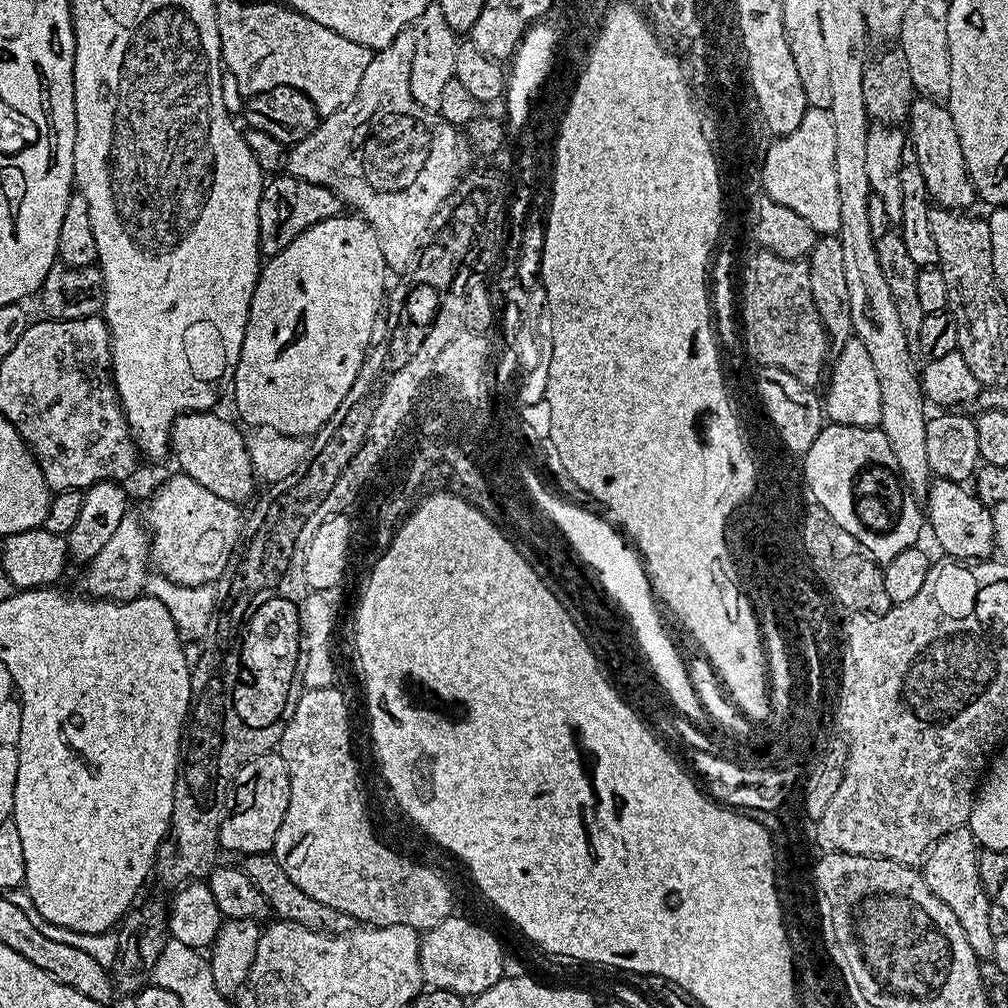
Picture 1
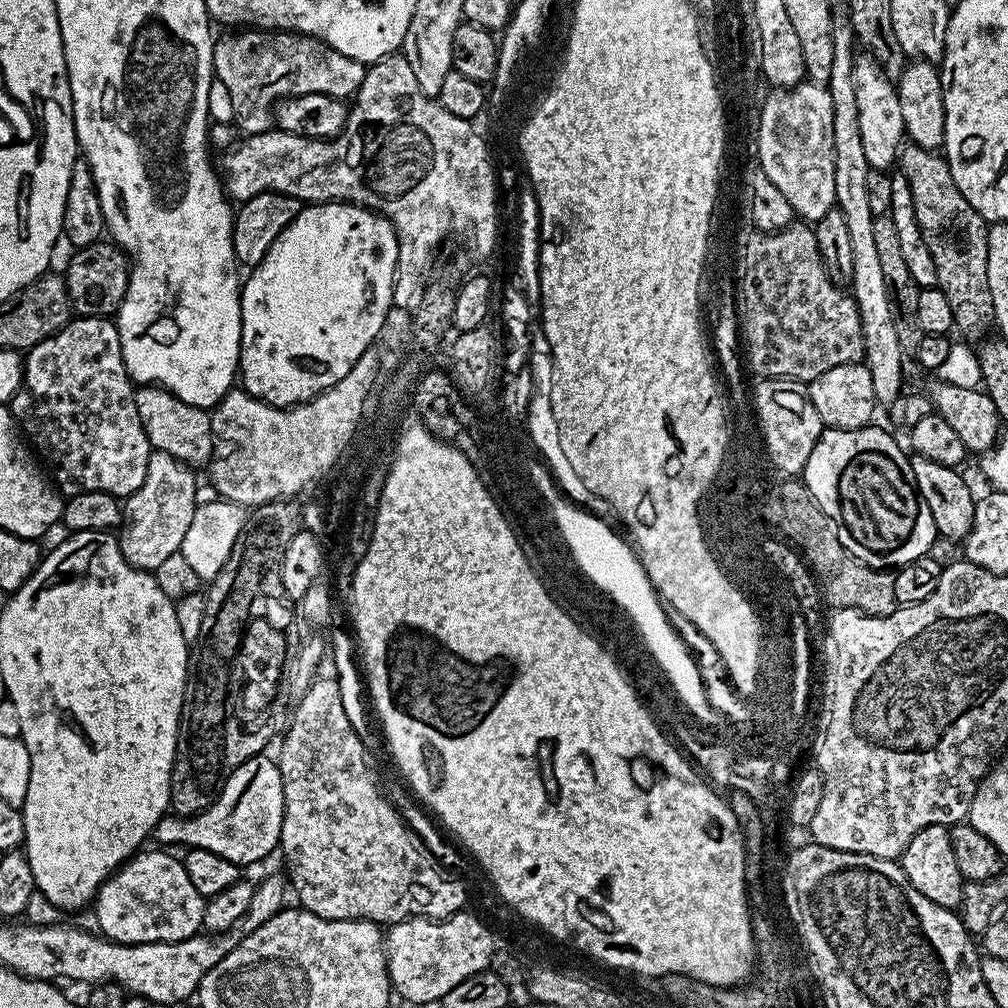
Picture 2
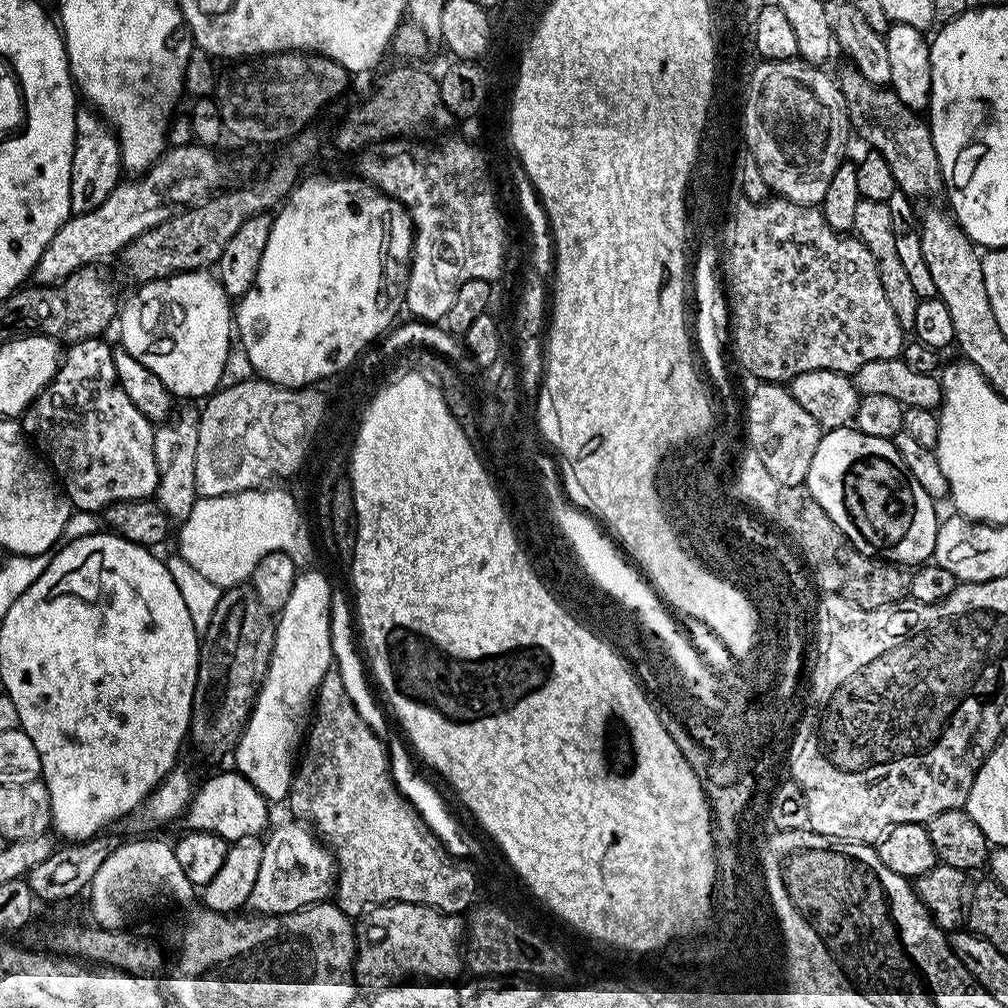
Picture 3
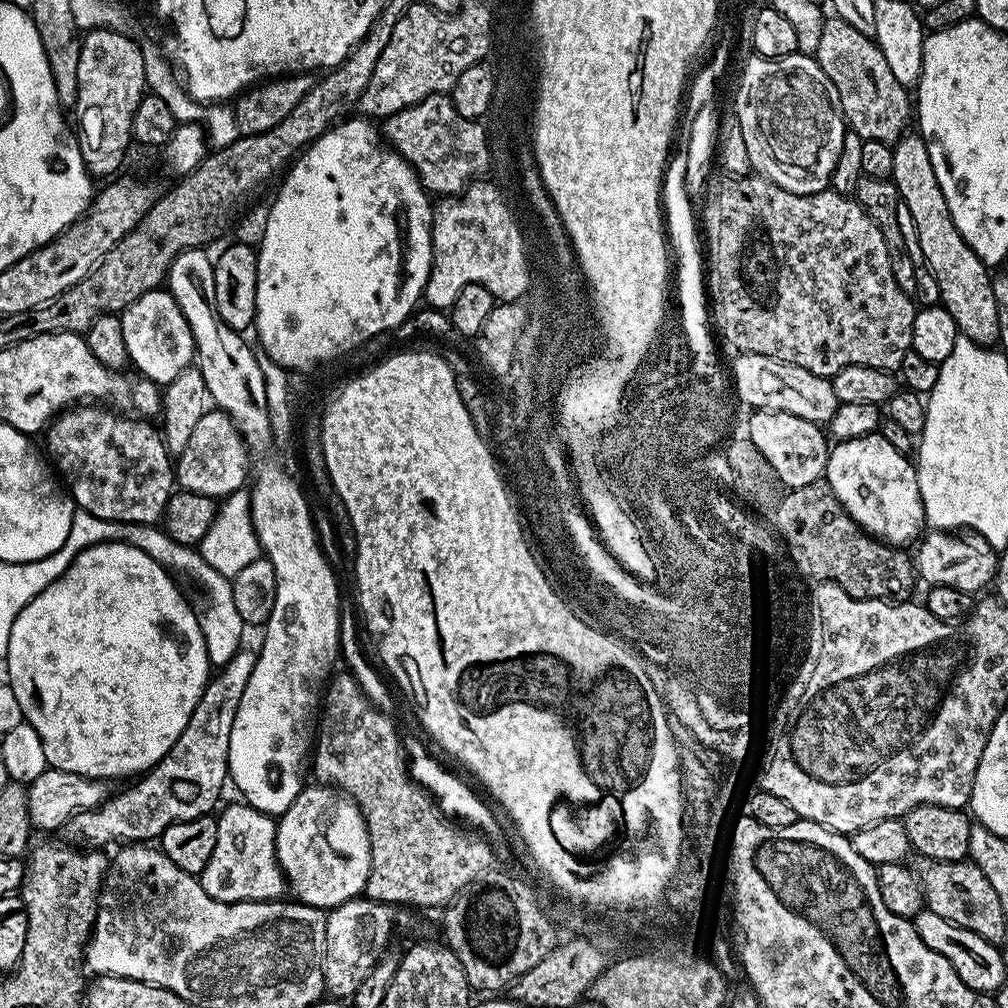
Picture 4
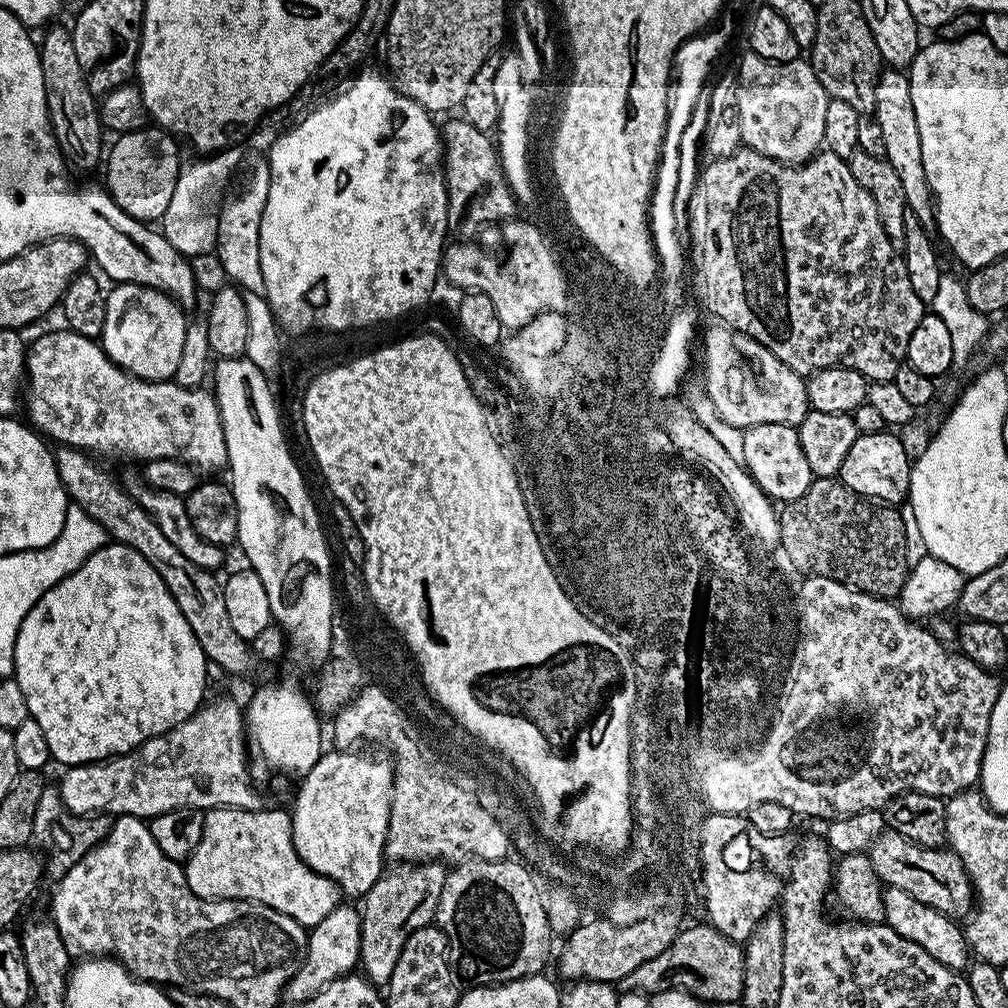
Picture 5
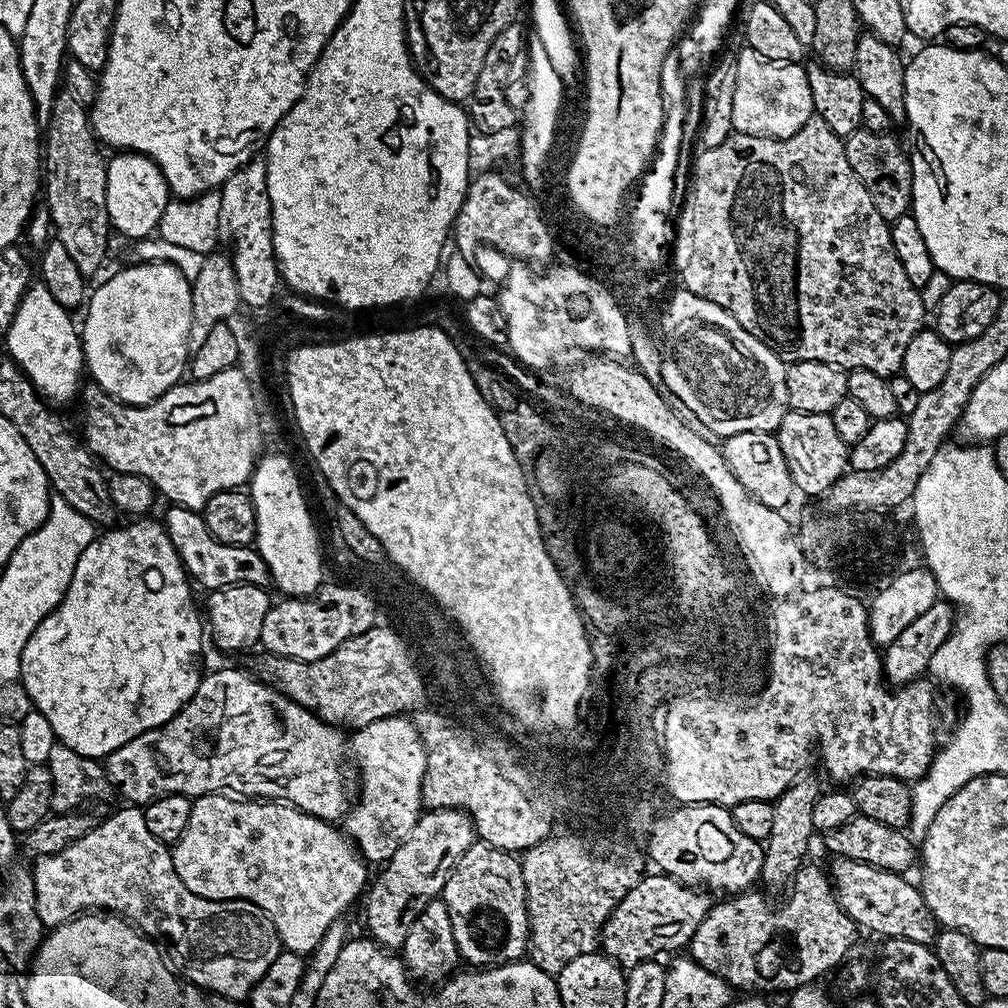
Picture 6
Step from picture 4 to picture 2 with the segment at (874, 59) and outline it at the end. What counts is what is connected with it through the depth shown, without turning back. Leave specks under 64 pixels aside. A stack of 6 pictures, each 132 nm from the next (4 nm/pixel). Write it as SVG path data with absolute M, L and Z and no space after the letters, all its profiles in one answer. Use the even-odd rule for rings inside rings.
M911 142L901 147L898 155L898 172L910 182L910 194L914 198L914 214L918 218L918 226L922 230L922 238L926 246L930 246L930 254L934 258L934 266L938 266L938 286L946 294L946 302L950 302L950 310L954 310L955 327L960 328L964 336L983 337L988 324L993 323L992 295L988 281L988 230L989 221L984 220L966 202L962 190L954 182L950 174L950 166L939 151L923 148Z

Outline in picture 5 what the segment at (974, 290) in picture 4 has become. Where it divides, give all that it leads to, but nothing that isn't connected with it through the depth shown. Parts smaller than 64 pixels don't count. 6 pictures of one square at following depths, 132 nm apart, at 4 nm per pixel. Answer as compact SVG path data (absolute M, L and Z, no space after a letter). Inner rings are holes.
M884 70L876 78L876 89L874 90L874 100L876 111L874 118L878 122L878 126L882 126L882 143L886 146L886 158L890 162L890 166L894 166L894 171L898 173L898 178L902 178L902 190L906 190L906 202L908 203L907 211L915 214L918 218L918 222L922 222L922 226L929 230L936 227L936 206L932 199L932 191L928 185L928 179L926 178L926 166L922 166L922 138L918 138L918 122L914 118L914 102L910 102L910 82L908 81L908 73L904 70Z

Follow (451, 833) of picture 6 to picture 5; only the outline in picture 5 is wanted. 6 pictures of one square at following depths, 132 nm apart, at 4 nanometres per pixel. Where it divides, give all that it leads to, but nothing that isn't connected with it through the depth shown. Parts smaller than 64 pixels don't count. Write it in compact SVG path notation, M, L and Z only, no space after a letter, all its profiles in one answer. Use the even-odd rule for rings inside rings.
M439 861L422 864L398 862L385 869L363 897L359 965L364 978L377 988L387 987L409 935L433 923L447 873L445 865Z

